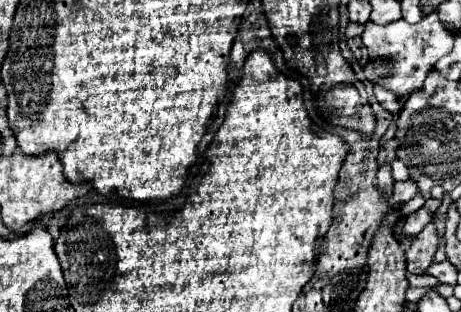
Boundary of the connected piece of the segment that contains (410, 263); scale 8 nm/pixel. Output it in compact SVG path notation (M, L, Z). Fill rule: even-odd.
M428 223L422 233L418 233L416 241L406 251L406 267L408 273L424 273L432 263L434 253L438 249L438 231L434 223Z

